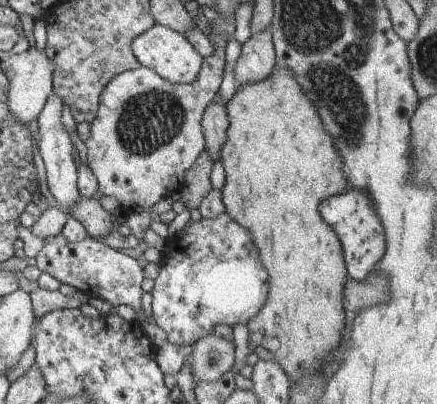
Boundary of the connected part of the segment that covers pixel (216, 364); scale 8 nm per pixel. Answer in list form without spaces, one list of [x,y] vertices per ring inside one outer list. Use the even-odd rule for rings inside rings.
[[[210,333],[196,341],[185,360],[191,365],[194,382],[214,381],[235,365],[235,345]]]

